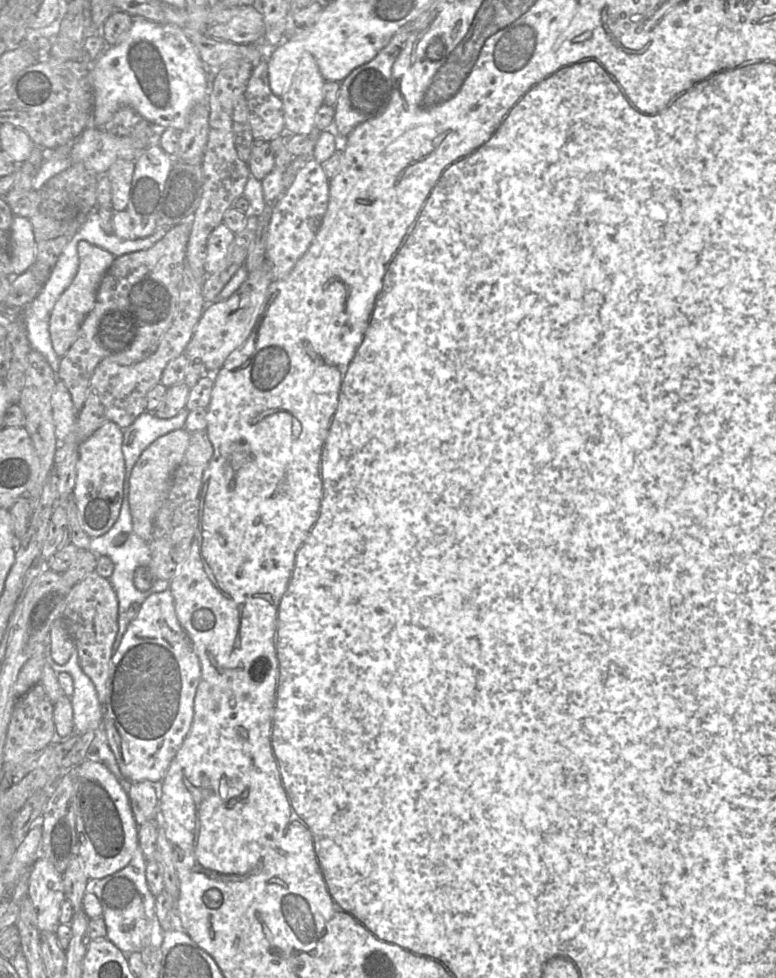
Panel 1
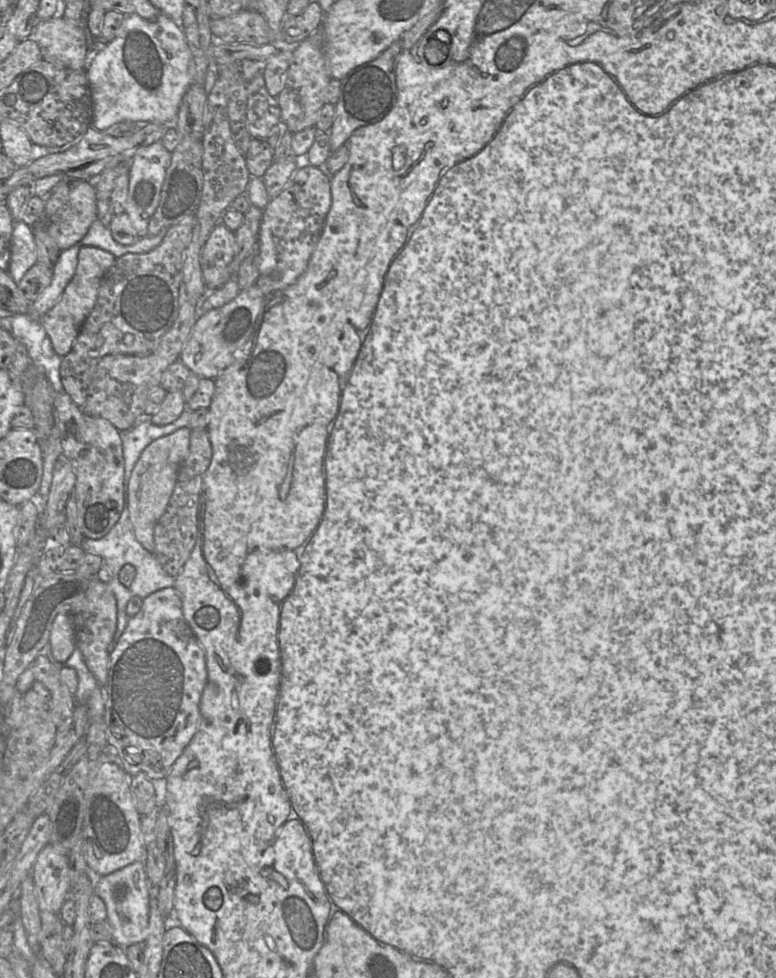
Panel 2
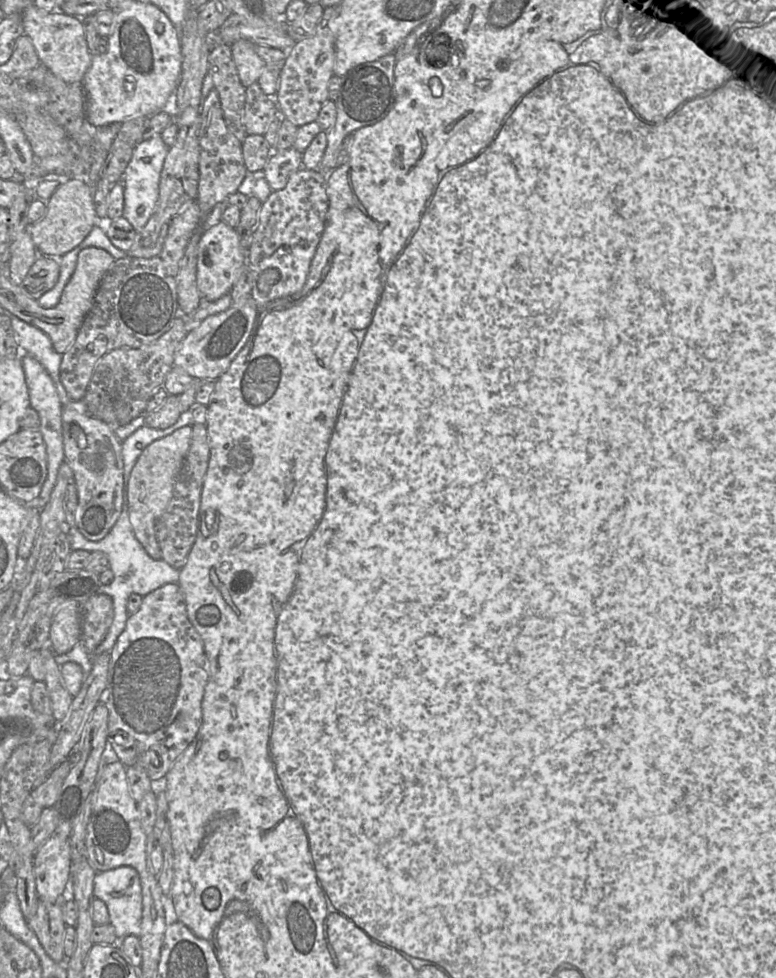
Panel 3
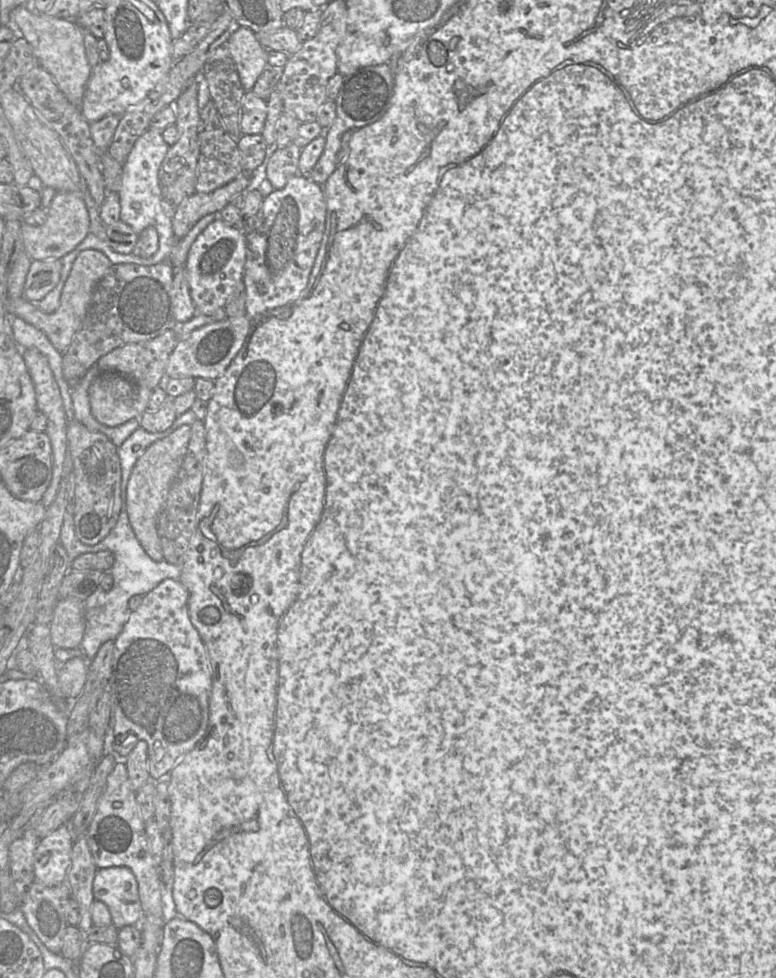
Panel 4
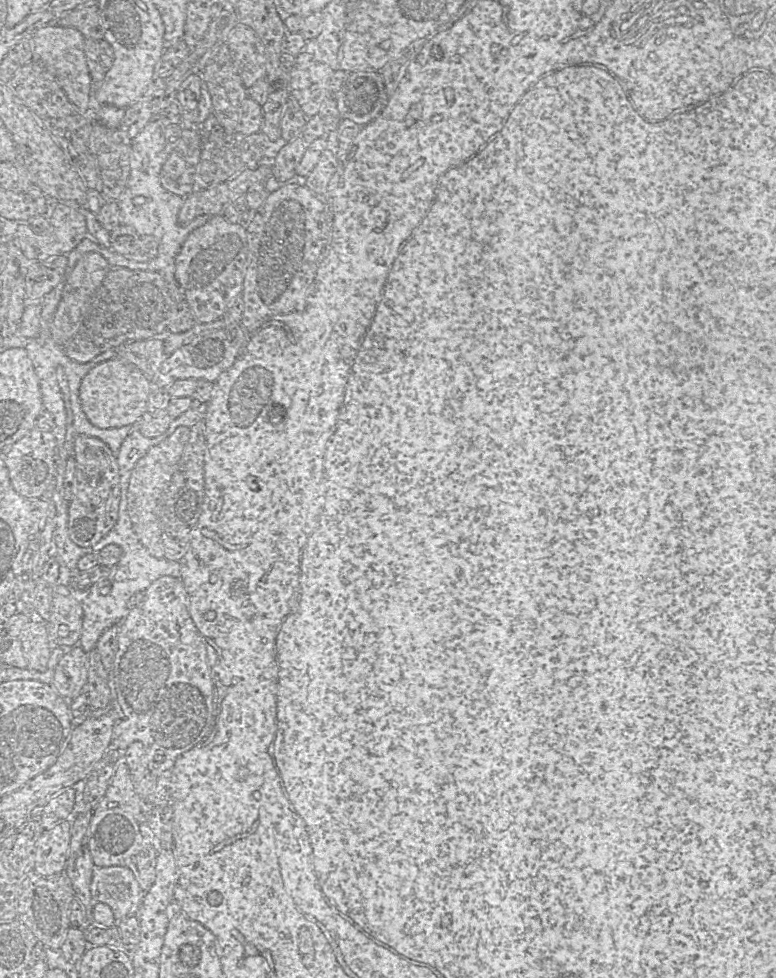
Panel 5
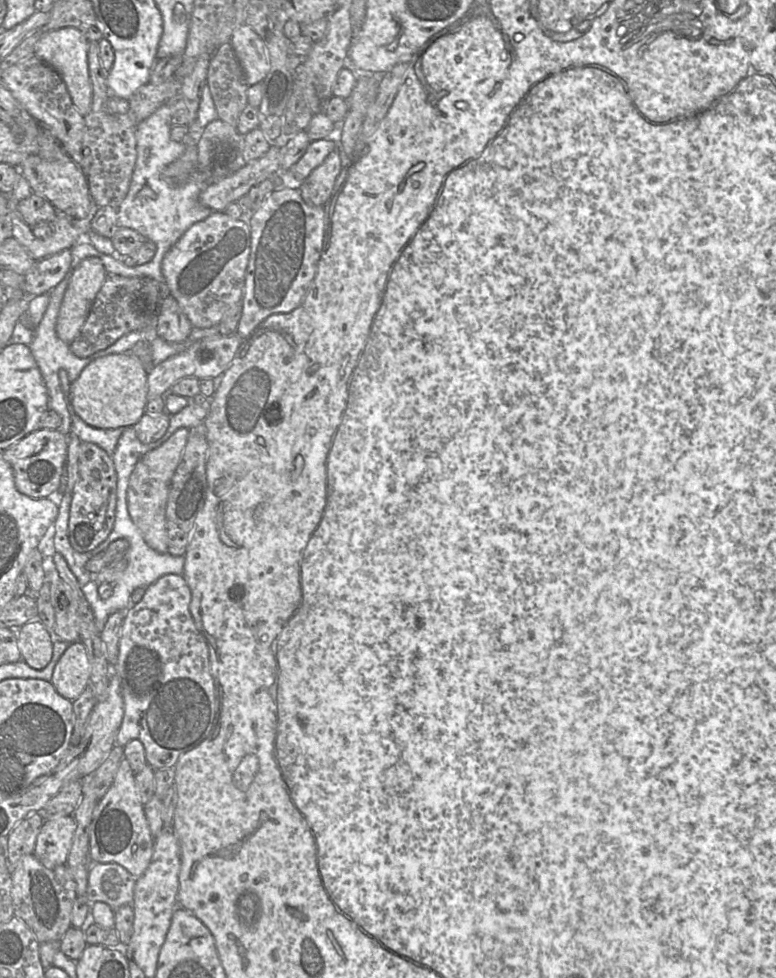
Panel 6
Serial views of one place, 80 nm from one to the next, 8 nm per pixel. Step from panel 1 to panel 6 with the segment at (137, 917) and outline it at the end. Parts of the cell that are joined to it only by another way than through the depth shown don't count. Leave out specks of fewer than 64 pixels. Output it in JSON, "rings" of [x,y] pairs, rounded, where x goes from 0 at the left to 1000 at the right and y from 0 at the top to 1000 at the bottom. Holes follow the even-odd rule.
{"rings":[[[121,882],[115,891],[110,918],[116,923],[135,922],[146,931],[159,925],[170,925],[175,899],[155,883]]]}

